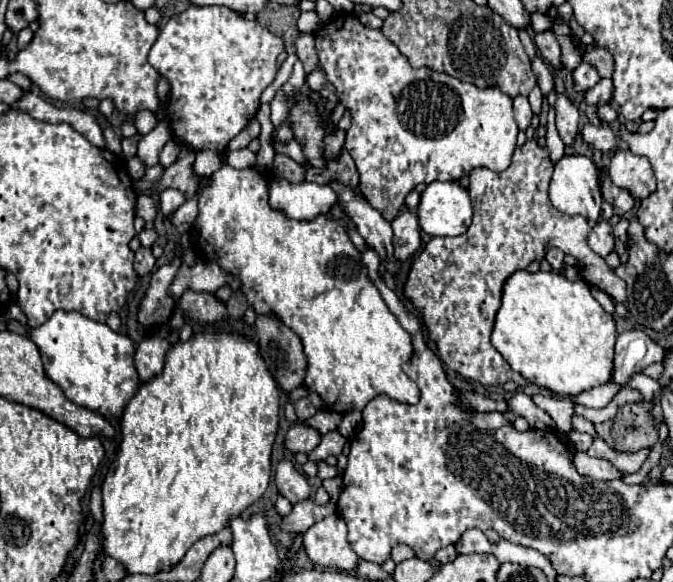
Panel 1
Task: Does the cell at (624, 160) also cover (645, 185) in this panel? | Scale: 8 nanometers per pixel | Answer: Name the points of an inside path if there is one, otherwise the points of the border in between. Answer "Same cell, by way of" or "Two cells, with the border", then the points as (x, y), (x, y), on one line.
Same cell, by way of (625, 176)

